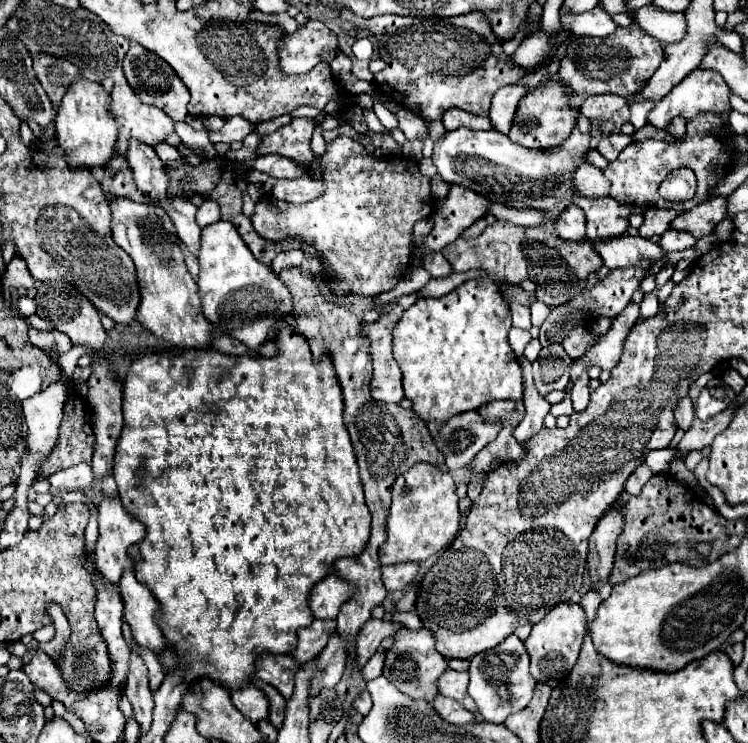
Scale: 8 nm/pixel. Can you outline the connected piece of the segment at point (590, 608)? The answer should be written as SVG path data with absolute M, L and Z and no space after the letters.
M590 589L586 595L582 595L582 609L586 611L586 615L588 615L588 623L592 623L592 619L594 619L594 615L596 615L596 609L598 609L598 605L600 605L600 595L594 591L594 589Z

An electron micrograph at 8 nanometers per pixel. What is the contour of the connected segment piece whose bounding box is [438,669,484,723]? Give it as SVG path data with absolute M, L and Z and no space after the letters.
M448 669L444 673L444 677L440 677L440 681L438 681L440 693L446 695L446 697L450 697L450 699L460 701L464 705L464 709L468 709L470 713L474 713L476 721L480 723L484 719L480 717L480 711L476 709L476 703L472 701L472 697L466 691L466 681L468 681L468 673L466 671L452 671L452 669Z

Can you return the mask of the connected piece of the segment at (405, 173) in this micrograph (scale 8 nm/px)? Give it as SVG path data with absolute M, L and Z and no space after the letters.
M338 137L330 145L326 145L326 153L320 157L324 167L322 181L326 183L326 193L320 199L302 205L290 205L278 201L274 197L256 203L256 211L250 217L256 233L266 241L284 241L284 239L300 239L304 243L312 241L312 247L320 255L322 269L326 271L320 281L330 289L332 297L374 297L382 291L390 291L402 279L402 269L410 267L412 255L412 229L416 219L424 219L434 211L434 199L430 195L430 179L424 177L418 169L416 161L408 157L392 157L392 159L376 159L368 155L366 149L350 139Z

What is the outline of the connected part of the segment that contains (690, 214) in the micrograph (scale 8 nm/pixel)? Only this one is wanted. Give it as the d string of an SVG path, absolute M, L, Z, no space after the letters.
M714 197L706 203L700 203L696 207L692 207L690 211L684 211L680 213L672 223L670 227L672 229L684 229L688 231L690 235L694 237L704 237L708 233L712 233L712 229L722 221L726 219L726 213L728 213L728 205L724 205L724 201L728 201L728 197Z

